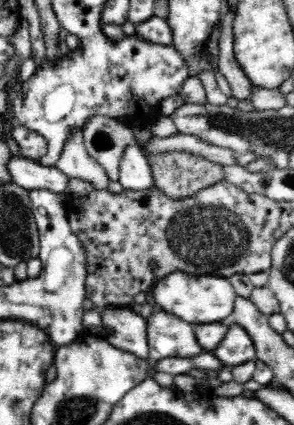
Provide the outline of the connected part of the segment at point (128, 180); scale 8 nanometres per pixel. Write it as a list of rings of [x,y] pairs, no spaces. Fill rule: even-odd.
[[[137,143],[128,145],[120,157],[118,180],[123,189],[145,190],[154,185],[151,165]]]

